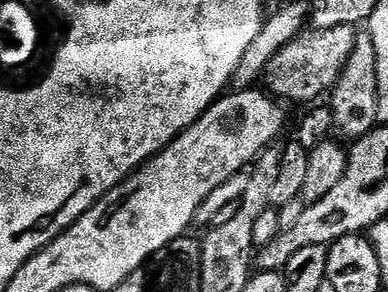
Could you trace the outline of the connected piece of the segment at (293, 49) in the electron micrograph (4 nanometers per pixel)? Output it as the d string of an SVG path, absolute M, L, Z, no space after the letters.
M352 25L318 29L310 34L310 37L302 35L287 43L287 47L279 50L271 63L267 63L263 74L264 84L269 84L268 92L282 102L313 101L332 91L347 67L351 53L355 51L359 36L358 30Z

